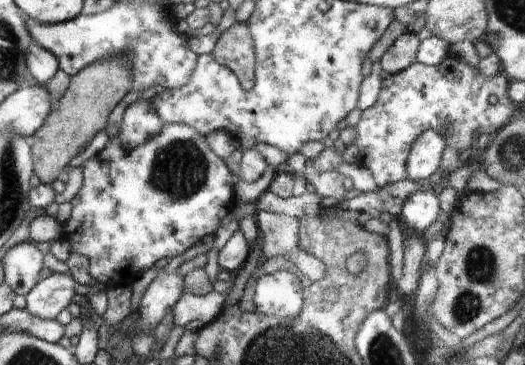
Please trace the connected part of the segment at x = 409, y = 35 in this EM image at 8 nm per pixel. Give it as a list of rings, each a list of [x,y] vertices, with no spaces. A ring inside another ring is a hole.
[[[407,31],[381,56],[382,68],[390,75],[396,74],[417,61],[420,38],[416,33]]]

